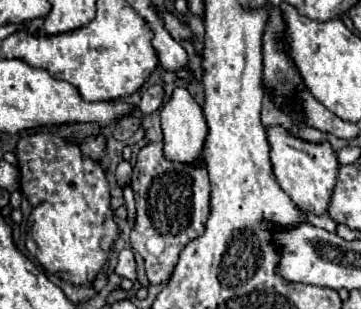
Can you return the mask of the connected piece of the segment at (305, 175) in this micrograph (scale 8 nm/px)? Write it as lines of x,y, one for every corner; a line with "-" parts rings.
270,127
268,129
268,143
270,143
270,159
274,167
274,175
278,185
288,193
292,203
300,211
310,211
312,215
322,215
330,207
330,197
334,191
334,183
338,179
338,159
330,143
306,143
290,133
286,133
282,127

